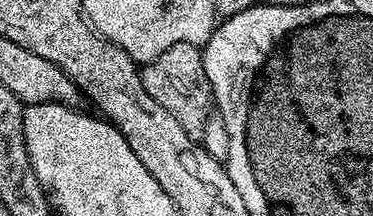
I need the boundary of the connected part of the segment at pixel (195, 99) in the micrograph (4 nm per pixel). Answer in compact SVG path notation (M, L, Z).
M193 43L172 45L172 49L164 49L160 57L141 68L144 89L161 107L168 109L185 131L195 137L201 136L206 122L212 114L212 92L206 76L206 61L201 46Z

